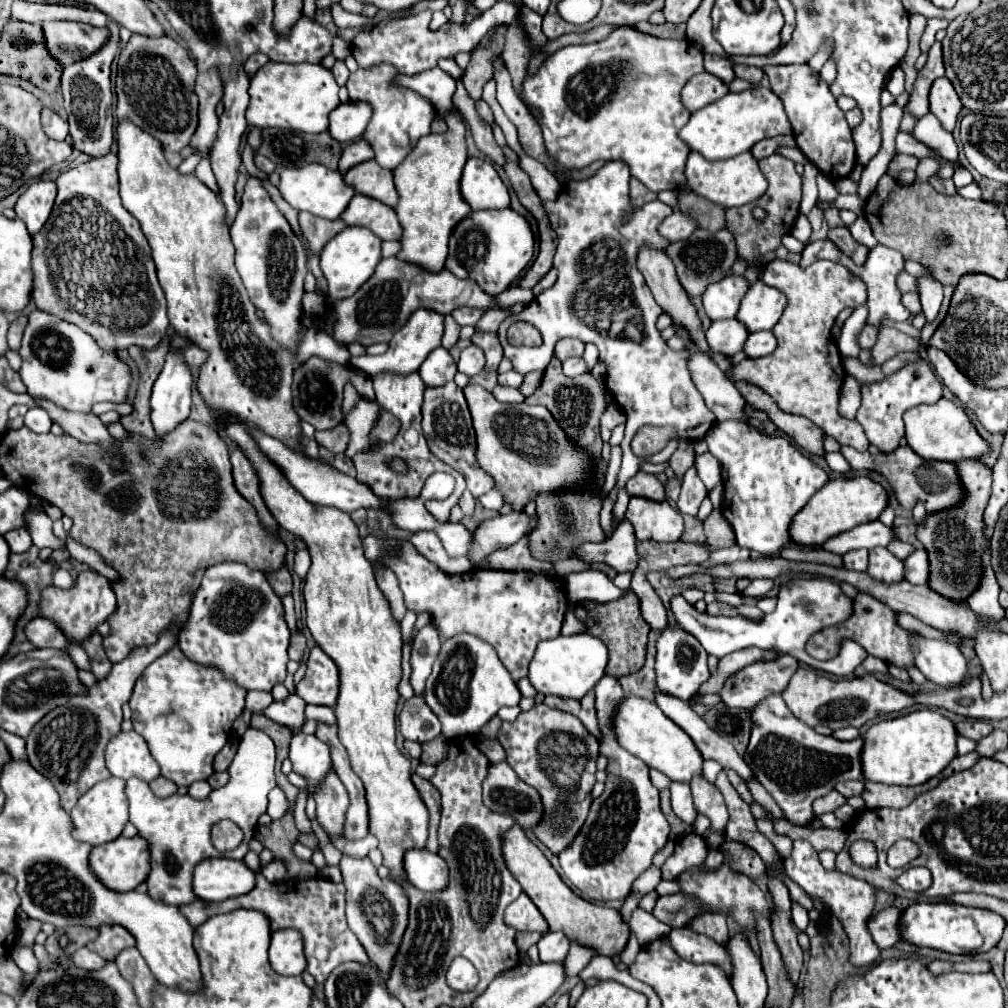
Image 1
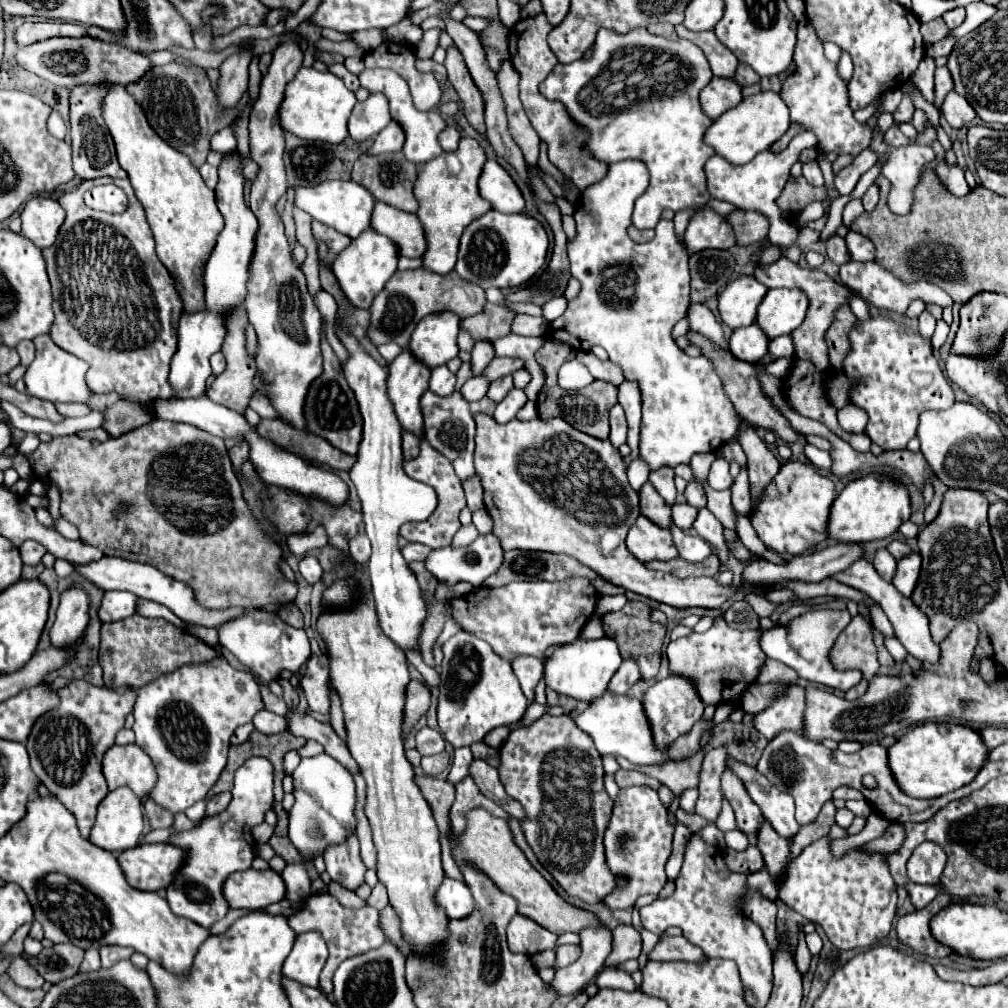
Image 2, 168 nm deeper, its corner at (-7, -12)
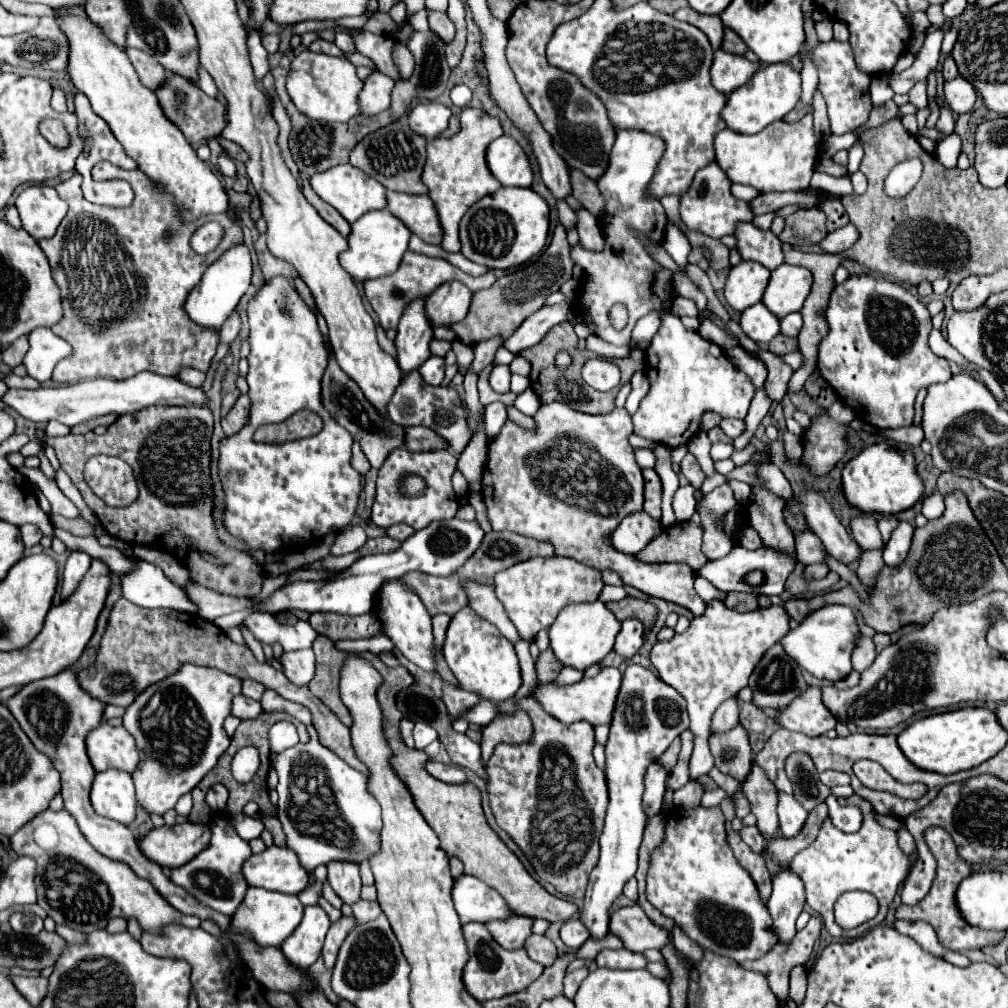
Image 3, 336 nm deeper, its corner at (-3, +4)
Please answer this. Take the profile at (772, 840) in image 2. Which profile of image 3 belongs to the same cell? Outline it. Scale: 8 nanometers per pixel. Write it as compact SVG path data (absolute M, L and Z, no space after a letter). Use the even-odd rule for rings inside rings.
M755 764L749 770L749 776L745 778L745 784L741 786L743 794L751 802L751 812L757 816L757 828L773 836L779 830L779 820L777 820L777 790L773 782L765 776L765 770Z

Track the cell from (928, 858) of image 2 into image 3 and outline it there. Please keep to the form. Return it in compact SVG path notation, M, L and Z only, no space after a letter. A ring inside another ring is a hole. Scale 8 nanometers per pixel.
M929 828L925 832L925 842L927 846L931 848L935 860L937 860L937 878L933 882L933 888L931 892L915 906L905 906L901 904L897 910L895 910L895 918L901 918L901 920L923 920L923 922L929 922L935 932L939 934L939 940L945 948L951 948L951 950L957 950L957 952L965 952L965 950L977 950L977 948L983 948L983 946L995 946L999 944L1003 938L1005 938L1005 932L989 932L989 930L983 930L983 928L977 928L977 926L969 926L969 922L965 922L965 918L961 916L959 908L957 908L957 902L955 902L955 892L957 892L957 886L961 884L963 878L967 878L973 870L971 870L971 864L961 860L957 848L955 848L955 842L953 838L943 830L943 828Z

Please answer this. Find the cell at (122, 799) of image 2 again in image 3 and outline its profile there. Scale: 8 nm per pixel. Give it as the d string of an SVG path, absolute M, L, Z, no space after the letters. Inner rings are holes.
M115 768L99 772L91 786L91 804L97 814L131 824L137 810L131 774Z

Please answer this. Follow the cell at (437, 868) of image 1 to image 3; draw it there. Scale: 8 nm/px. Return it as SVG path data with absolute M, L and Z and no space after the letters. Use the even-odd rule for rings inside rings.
M467 874L455 880L453 902L461 918L461 924L467 922L487 924L489 920L507 920L515 914L505 904L503 896L497 890L489 888L485 882Z

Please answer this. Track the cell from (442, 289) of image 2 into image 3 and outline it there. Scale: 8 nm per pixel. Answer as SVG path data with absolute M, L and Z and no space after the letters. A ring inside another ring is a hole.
M407 250L405 256L403 256L403 262L401 262L401 266L395 274L381 276L381 278L365 282L365 296L367 296L369 304L373 306L383 330L389 330L389 328L397 328L399 318L403 314L403 306L407 306L417 296L429 296L437 286L441 286L443 282L449 282L449 280L459 280L471 292L477 292L477 290L483 290L483 288L491 286L495 282L495 274L489 270L483 276L469 276L469 274L461 272L459 268L451 266L443 258L431 258L431 256L425 256L425 254L417 254L413 250Z

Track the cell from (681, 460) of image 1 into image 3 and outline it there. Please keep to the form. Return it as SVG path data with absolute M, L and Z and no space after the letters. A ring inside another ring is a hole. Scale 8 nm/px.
M687 454L687 456L683 458L683 462L681 462L681 472L683 472L683 476L685 476L695 488L699 488L699 486L703 484L703 480L705 480L705 474L703 474L703 470L701 470L701 466L699 466L699 462L697 462L697 458L695 458L693 454Z

